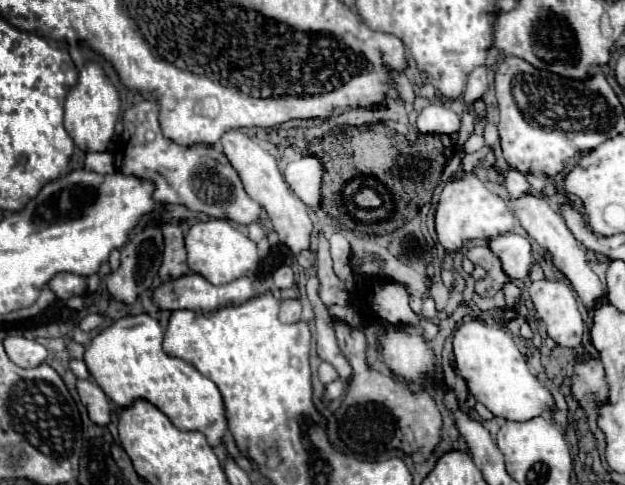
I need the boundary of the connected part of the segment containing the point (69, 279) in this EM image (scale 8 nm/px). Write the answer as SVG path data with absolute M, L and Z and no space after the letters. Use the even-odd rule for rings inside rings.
M62 272L62 274L56 274L50 282L48 282L50 290L54 290L54 294L66 302L74 296L84 296L88 286L86 286L86 278L84 276L78 276L78 274L68 274L68 272Z

